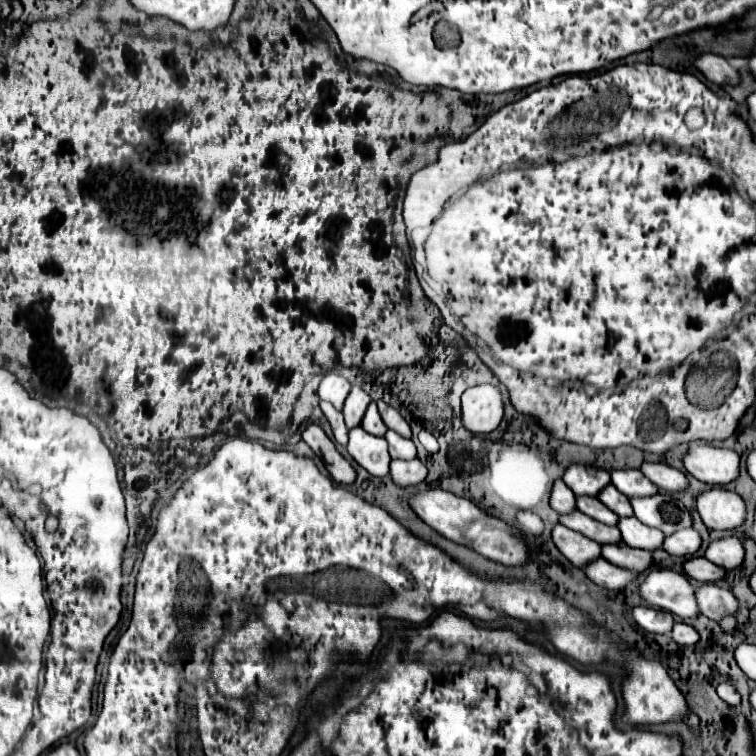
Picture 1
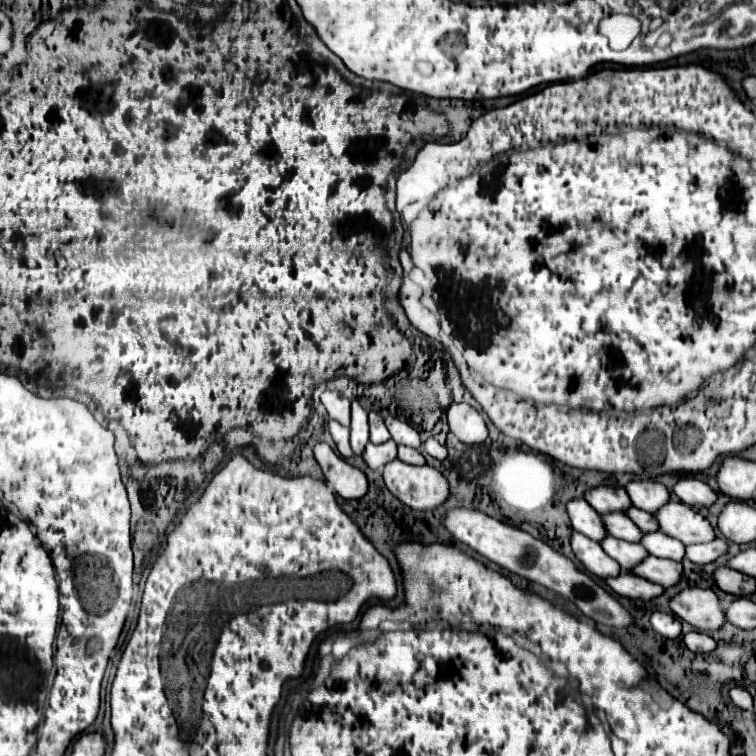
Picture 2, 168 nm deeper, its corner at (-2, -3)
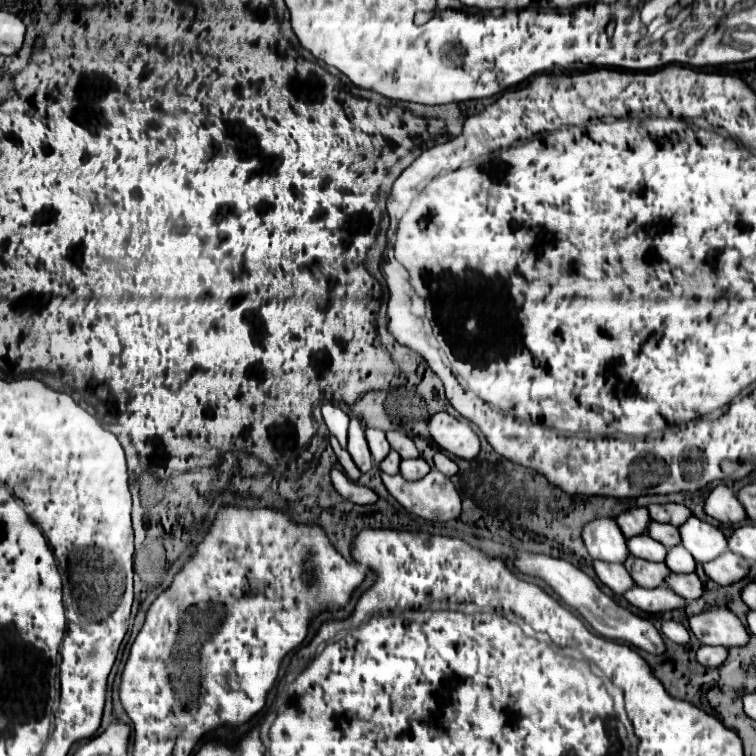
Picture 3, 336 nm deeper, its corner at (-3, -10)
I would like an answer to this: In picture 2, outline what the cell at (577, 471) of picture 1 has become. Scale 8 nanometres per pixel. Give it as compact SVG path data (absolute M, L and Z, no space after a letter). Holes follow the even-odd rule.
M599 485L599 487L591 487L589 491L585 491L583 499L599 513L611 513L611 511L625 511L631 505L631 499L627 495L627 491L623 487L607 487L607 485Z

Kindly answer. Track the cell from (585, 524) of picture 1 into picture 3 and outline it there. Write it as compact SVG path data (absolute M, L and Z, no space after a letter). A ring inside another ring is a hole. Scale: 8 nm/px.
M630 556L624 562L626 570L632 574L634 582L638 586L644 588L658 588L658 586L666 586L664 584L664 576L670 576L670 568L666 564L660 562L648 562L648 560L640 560L636 556Z

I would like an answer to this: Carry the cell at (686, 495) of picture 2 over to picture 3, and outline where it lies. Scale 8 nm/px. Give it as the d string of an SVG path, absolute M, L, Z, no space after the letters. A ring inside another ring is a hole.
M718 484L706 498L706 514L722 524L738 524L748 518L736 492L732 492L726 484Z

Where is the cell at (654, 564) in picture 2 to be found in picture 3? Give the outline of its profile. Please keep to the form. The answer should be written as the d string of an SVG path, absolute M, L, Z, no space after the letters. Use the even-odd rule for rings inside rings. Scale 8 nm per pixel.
M672 574L666 578L666 584L676 592L680 594L682 598L686 600L698 600L700 596L704 596L706 588L702 586L700 578L696 574Z

